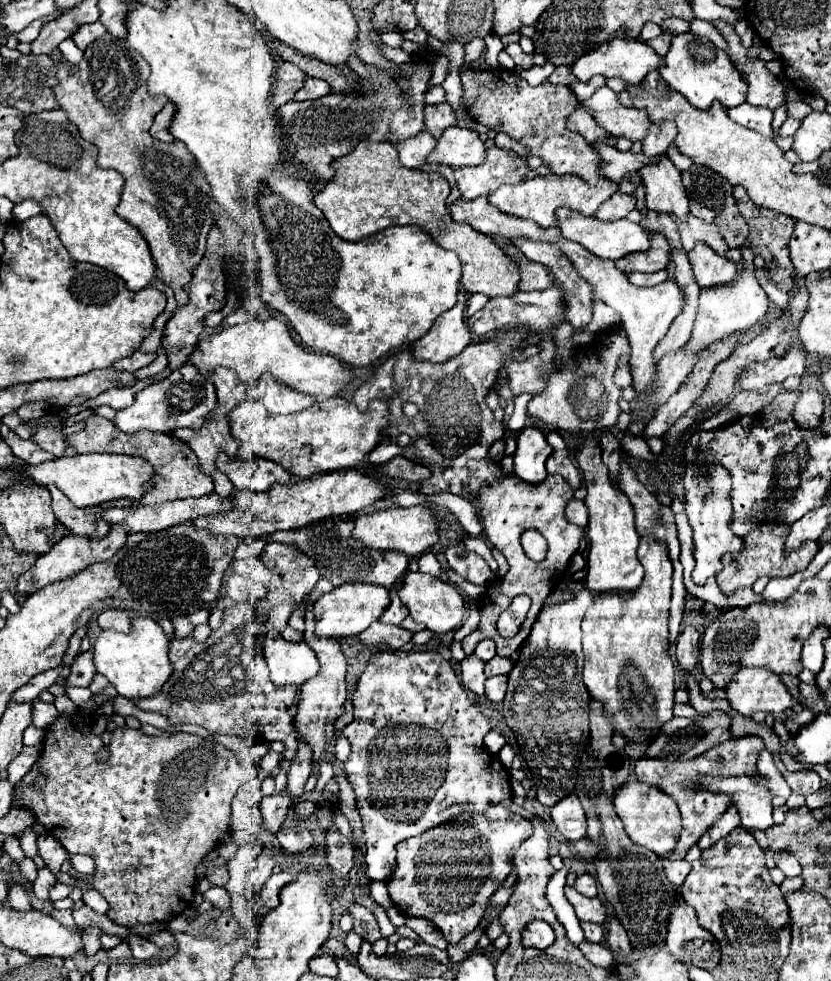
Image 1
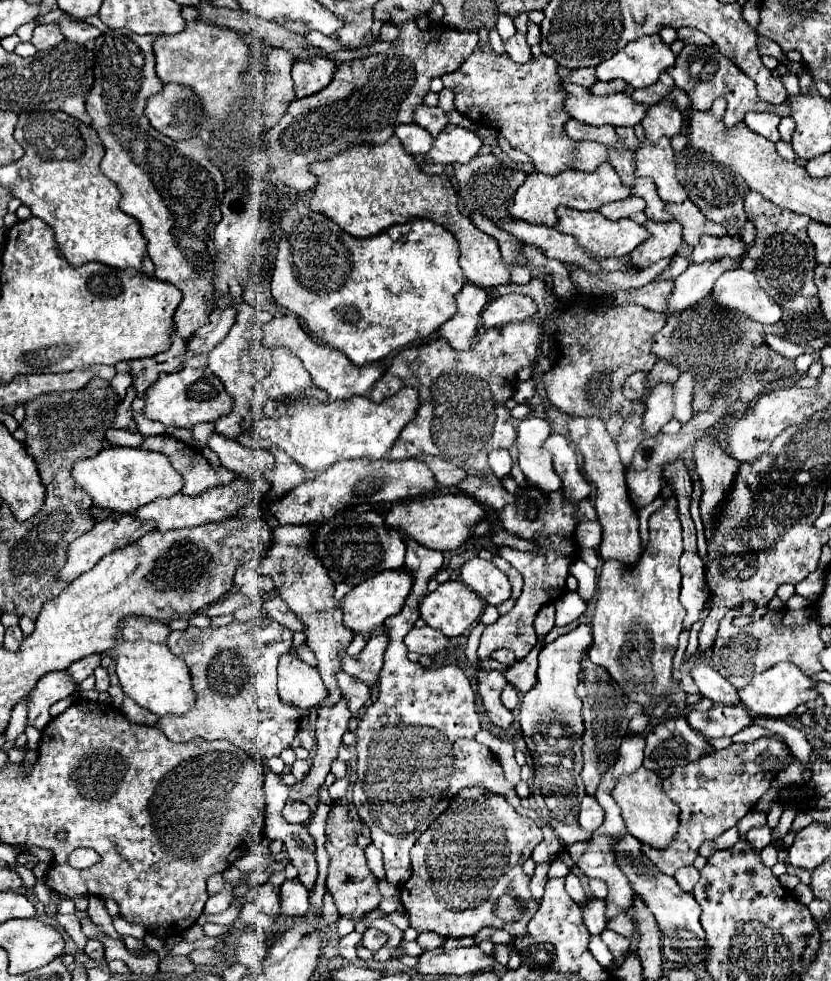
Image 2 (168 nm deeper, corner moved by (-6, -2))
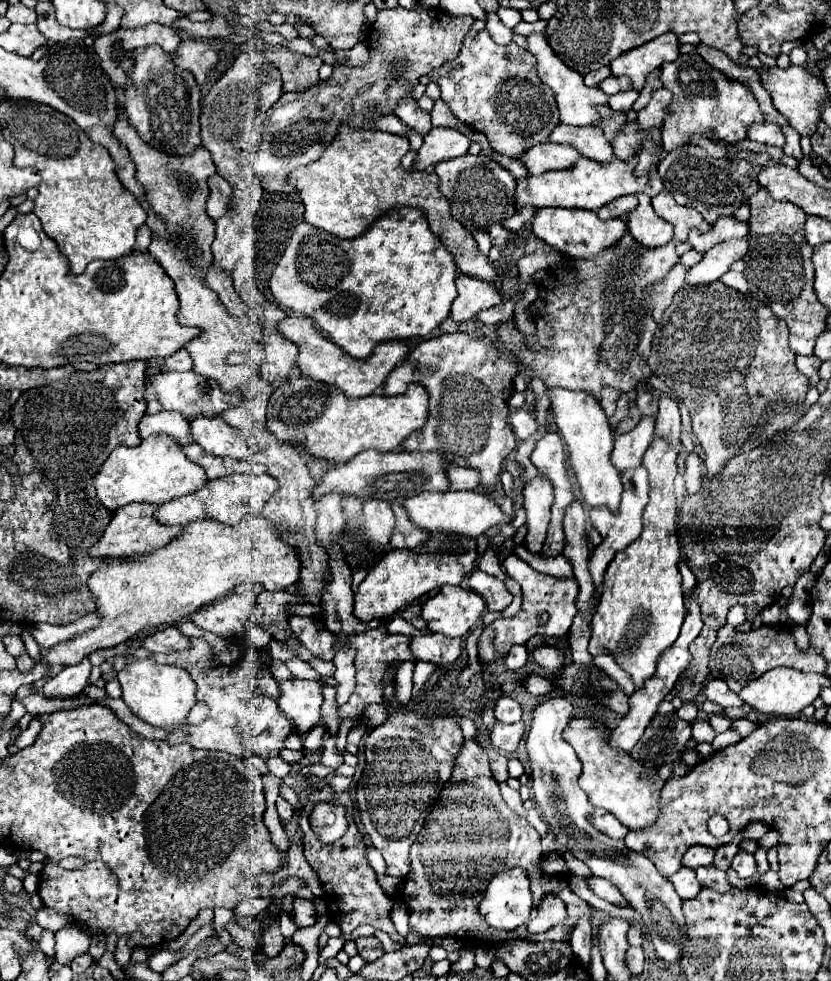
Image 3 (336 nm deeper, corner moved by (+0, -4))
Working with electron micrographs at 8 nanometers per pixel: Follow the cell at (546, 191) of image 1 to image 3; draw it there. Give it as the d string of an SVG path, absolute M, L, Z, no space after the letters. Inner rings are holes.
M582 157L580 163L576 163L576 167L570 167L570 169L564 169L564 171L548 171L544 175L538 175L538 177L524 177L518 181L518 189L516 189L516 207L522 209L526 205L532 205L534 209L540 209L540 207L566 207L566 209L590 209L590 211L598 211L600 207L604 207L606 203L622 197L622 195L634 195L634 193L646 193L650 197L658 195L662 191L662 183L660 183L660 177L656 175L656 167L652 167L650 175L648 177L636 177L632 175L636 167L636 161L630 159L628 163L626 161L620 161L620 159L614 159L612 163L596 163L592 159L586 159Z

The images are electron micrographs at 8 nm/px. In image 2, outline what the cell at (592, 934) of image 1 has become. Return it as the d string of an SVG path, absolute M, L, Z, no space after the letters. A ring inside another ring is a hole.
M610 929L602 931L600 937L602 937L602 941L608 945L608 949L612 951L612 955L614 955L616 959L620 959L620 957L632 953L632 943L630 943L630 939L626 939L626 937L622 937L622 935L610 931Z

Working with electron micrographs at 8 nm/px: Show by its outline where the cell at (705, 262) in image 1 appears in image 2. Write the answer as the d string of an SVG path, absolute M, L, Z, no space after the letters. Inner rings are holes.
M702 237L702 241L694 247L692 251L692 261L702 263L702 261L718 261L722 257L742 257L746 253L746 243L742 237Z

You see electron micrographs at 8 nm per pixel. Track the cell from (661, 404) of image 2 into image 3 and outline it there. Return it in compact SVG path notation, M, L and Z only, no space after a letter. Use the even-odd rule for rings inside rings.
M642 417L640 423L624 433L616 435L614 451L612 451L612 463L618 471L624 471L628 467L636 467L642 463L642 455L646 447L654 439L654 417Z

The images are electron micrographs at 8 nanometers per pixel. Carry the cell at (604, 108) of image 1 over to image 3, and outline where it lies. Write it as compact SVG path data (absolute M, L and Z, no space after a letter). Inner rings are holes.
M530 35L528 37L528 51L536 57L538 61L538 77L544 85L548 85L554 91L558 109L560 109L560 123L564 125L574 125L574 127L584 127L584 125L594 125L596 121L602 119L602 115L598 113L600 105L608 105L608 95L604 95L604 91L596 89L596 87L586 87L582 81L582 75L568 69L556 55L554 51L548 47L544 35Z

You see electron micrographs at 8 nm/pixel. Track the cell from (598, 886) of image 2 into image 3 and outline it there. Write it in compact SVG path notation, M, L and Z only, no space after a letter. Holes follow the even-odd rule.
M592 877L592 879L588 879L588 887L590 887L598 897L602 897L602 899L606 899L606 901L610 901L610 903L626 905L624 899L622 899L622 895L620 895L620 891L616 891L616 887L614 887L610 881L606 881L606 879Z

